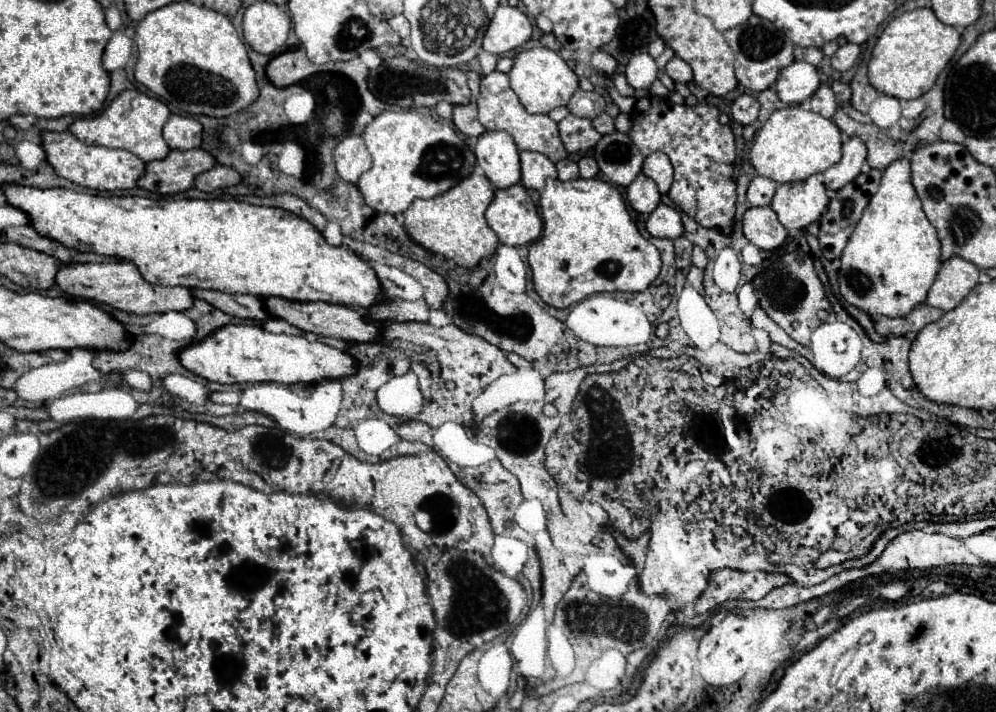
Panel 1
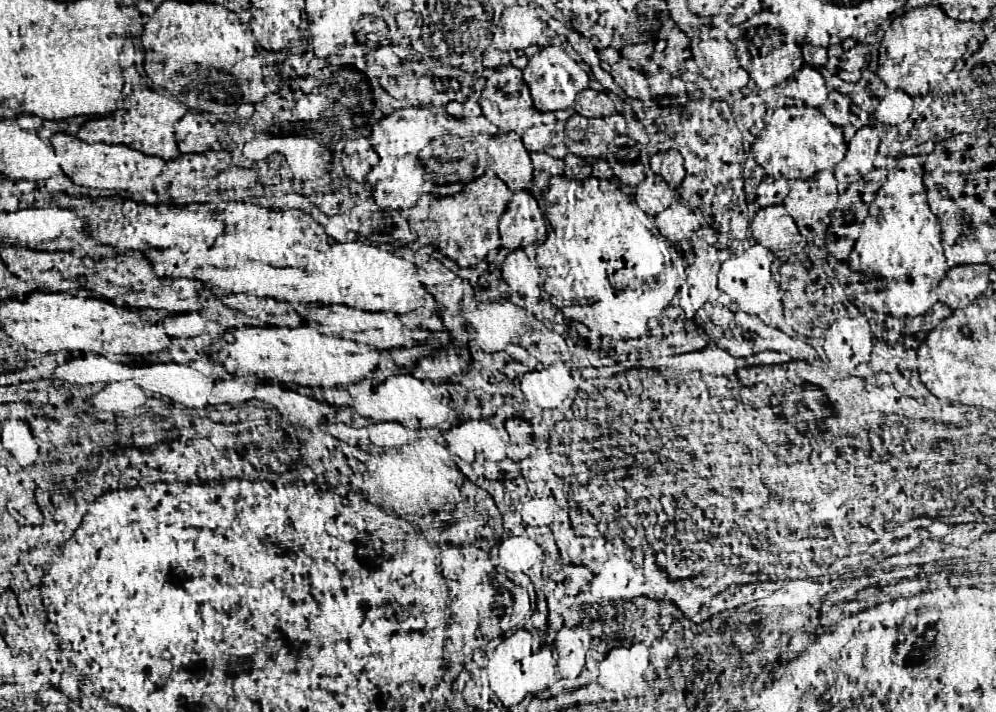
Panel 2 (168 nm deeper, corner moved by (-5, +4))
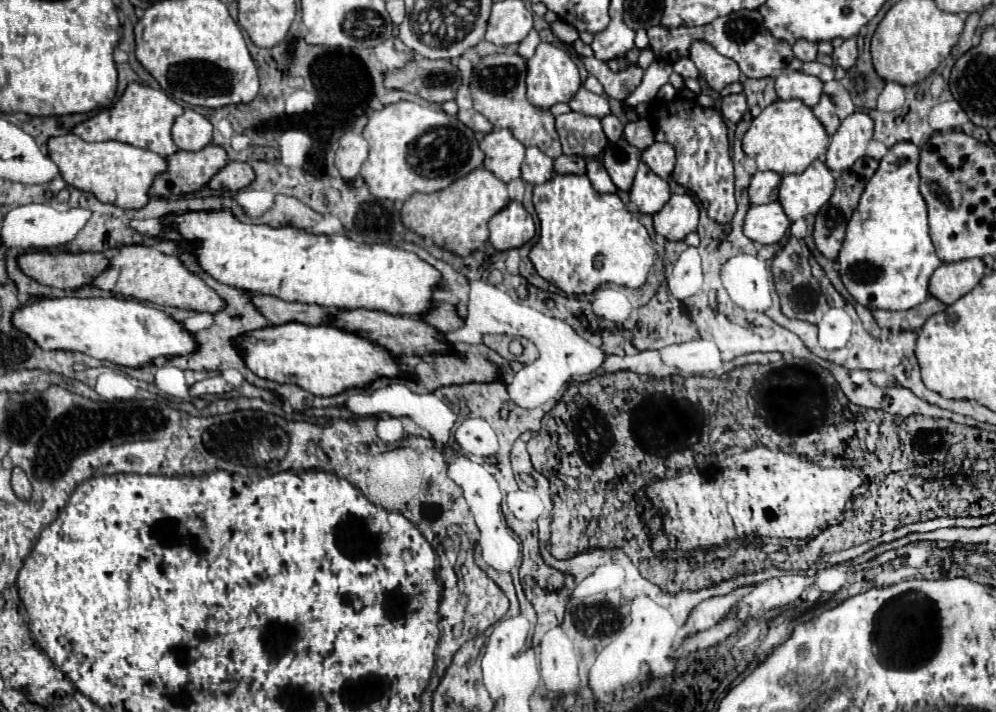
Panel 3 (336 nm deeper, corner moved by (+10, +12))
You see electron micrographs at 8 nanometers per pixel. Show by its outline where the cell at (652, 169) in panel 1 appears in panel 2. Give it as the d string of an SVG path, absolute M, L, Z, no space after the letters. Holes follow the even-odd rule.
M667 151L667 153L657 153L651 159L651 169L655 175L659 175L661 179L667 181L667 185L673 191L681 189L681 183L687 175L685 165L683 165L683 157L679 155L679 151Z

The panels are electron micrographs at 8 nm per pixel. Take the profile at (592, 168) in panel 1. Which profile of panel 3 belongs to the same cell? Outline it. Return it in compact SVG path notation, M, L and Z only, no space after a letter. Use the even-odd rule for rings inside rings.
M598 159L586 161L586 175L592 181L592 185L596 187L596 191L600 191L600 193L614 193L616 191L616 185L610 181L604 165Z

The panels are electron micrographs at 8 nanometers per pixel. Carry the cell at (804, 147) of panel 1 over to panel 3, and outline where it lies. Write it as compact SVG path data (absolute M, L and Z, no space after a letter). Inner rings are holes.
M800 99L790 101L774 101L768 105L750 125L742 139L742 149L748 157L756 159L760 171L776 171L780 175L786 173L800 173L804 171L814 159L826 153L828 147L828 133L818 117L806 107Z

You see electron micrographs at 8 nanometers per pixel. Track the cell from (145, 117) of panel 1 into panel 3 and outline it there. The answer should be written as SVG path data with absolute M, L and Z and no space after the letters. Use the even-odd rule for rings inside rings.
M128 83L126 91L122 93L122 97L108 109L102 109L100 113L96 113L94 117L78 123L72 133L82 137L84 141L122 141L134 147L142 147L142 149L150 149L162 157L172 155L174 151L178 151L178 147L172 143L170 137L170 129L174 123L174 117L180 115L182 105L178 105L176 101L172 101L166 93L152 89L150 85L144 83Z

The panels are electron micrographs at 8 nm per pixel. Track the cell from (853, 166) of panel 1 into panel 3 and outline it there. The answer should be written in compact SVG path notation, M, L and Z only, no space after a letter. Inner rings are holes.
M852 113L846 117L838 131L830 137L826 151L826 167L834 173L840 173L866 153L866 145L872 139L874 123L866 113Z

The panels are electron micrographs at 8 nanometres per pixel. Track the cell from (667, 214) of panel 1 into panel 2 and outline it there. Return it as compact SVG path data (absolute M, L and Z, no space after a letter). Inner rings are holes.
M671 203L671 207L657 215L659 233L669 241L685 241L699 229L699 221L687 203Z

